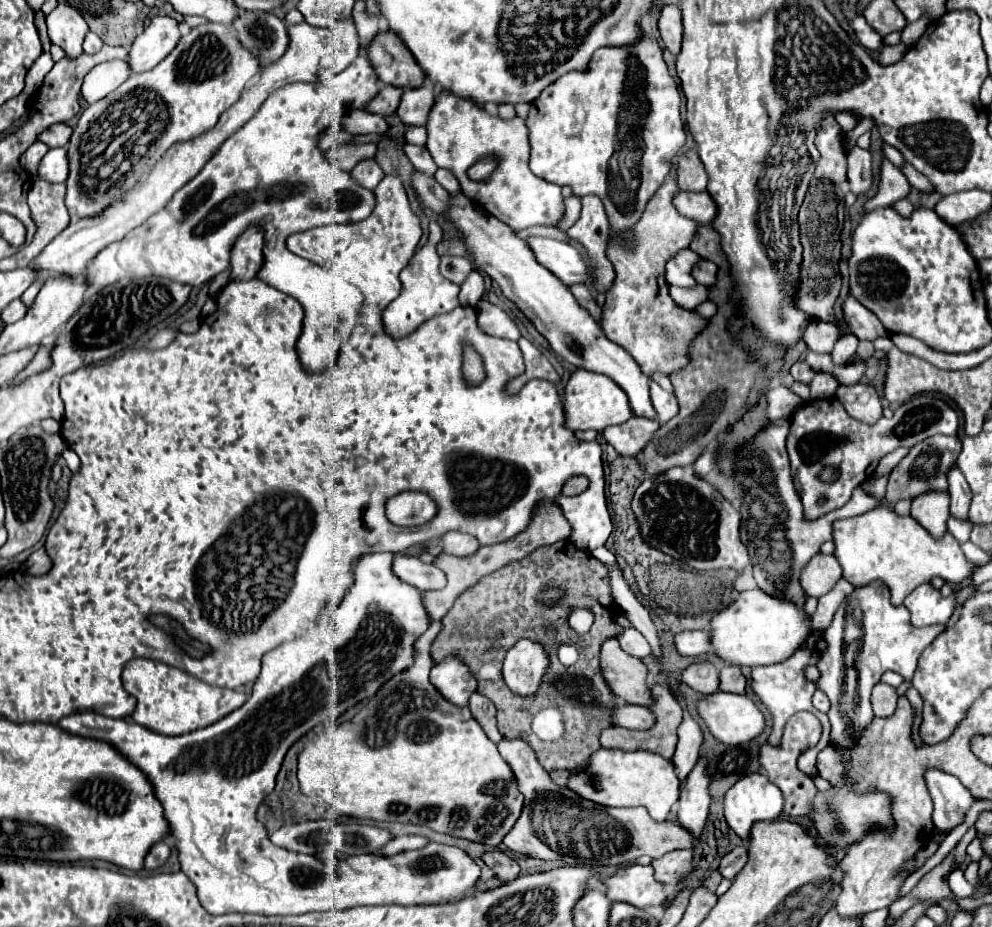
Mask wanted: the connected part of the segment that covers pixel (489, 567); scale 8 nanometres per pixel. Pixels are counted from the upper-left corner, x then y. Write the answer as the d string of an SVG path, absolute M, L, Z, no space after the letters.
M542 504L538 508L536 518L532 518L532 524L522 534L518 534L512 540L506 540L506 542L500 542L500 544L492 544L492 546L482 546L474 556L468 556L468 558L458 558L458 556L440 553L434 559L433 564L446 574L448 584L442 590L438 590L438 592L424 592L424 604L426 604L426 610L428 610L430 618L442 618L452 608L454 600L466 588L474 586L482 576L486 576L486 574L490 574L490 572L494 572L494 570L510 564L510 562L526 558L528 554L532 554L540 546L548 546L548 544L554 544L558 540L566 540L568 534L570 534L570 524L562 516L560 508L556 504Z

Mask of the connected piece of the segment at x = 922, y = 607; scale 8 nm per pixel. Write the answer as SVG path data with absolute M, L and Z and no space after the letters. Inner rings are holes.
M930 582L920 584L906 600L904 606L912 614L912 626L932 626L932 624L944 624L952 616L954 606L954 594L944 598L940 590L936 590Z

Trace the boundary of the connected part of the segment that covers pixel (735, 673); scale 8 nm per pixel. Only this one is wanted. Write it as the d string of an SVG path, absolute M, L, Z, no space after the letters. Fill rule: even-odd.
M722 666L720 670L720 690L722 692L744 694L746 686L748 686L748 680L738 666Z

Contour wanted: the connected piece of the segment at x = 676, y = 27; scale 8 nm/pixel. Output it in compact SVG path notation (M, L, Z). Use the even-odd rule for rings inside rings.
M664 6L660 20L658 20L658 28L662 34L662 40L666 44L666 48L672 54L680 52L682 46L682 18L680 18L680 8L678 6Z

